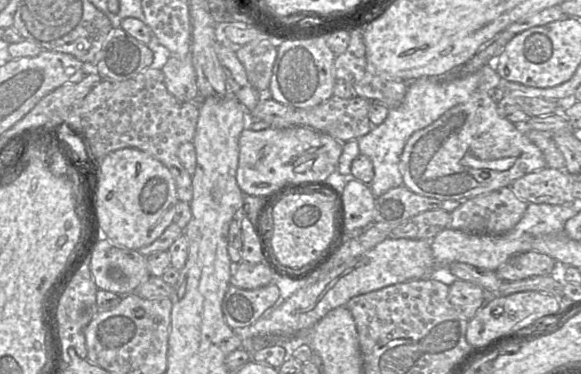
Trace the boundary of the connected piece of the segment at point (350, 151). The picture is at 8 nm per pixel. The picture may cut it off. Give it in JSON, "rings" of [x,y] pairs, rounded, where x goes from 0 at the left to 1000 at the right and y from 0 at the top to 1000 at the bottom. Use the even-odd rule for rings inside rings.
{"rings":[[[852,163],[811,201],[792,203],[783,190],[775,190],[761,206],[725,206],[702,222],[694,273],[685,286],[670,291],[659,329],[644,337],[630,361],[590,382],[580,455],[590,468],[604,465],[606,430],[621,409],[642,436],[644,476],[635,500],[645,529],[694,495],[688,420],[707,361],[742,334],[785,281],[804,273],[818,246],[838,243],[855,278],[866,278],[867,238],[857,235],[857,222],[859,198],[852,187]]]}

